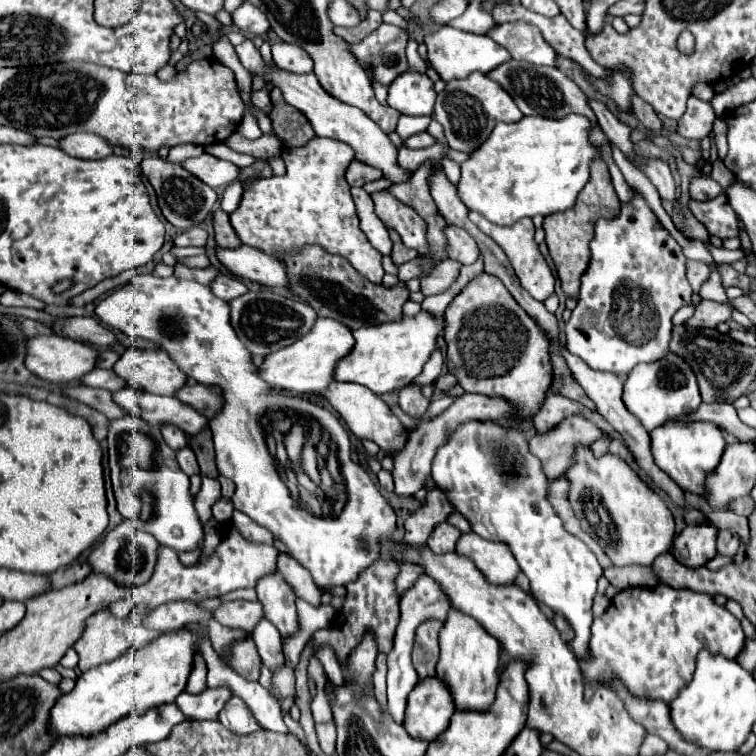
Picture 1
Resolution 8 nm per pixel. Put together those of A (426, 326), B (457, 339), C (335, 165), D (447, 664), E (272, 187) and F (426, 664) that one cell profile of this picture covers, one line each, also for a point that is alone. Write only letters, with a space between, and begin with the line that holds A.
A
B
C E
D
F

